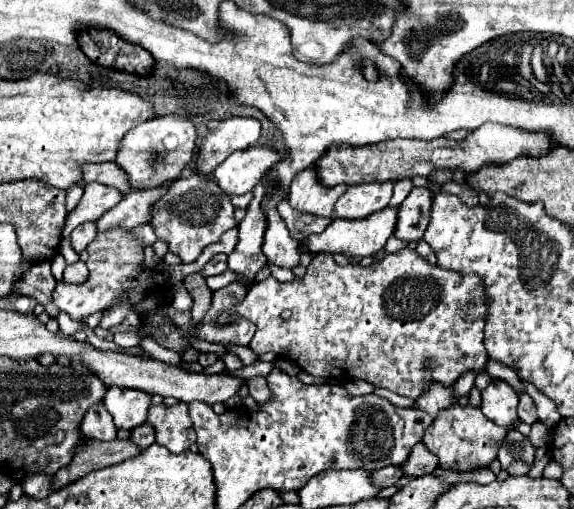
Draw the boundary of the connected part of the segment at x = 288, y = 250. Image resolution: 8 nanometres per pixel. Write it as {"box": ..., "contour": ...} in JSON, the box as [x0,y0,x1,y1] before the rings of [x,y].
{"box":[263,188,299,268],"contour":[[[269,188],[269,196],[265,196],[265,214],[269,220],[265,240],[263,240],[263,252],[267,256],[267,264],[281,266],[281,268],[295,268],[299,264],[299,242],[293,240],[285,228],[285,222],[277,216],[277,200],[287,198],[279,188]]]}

